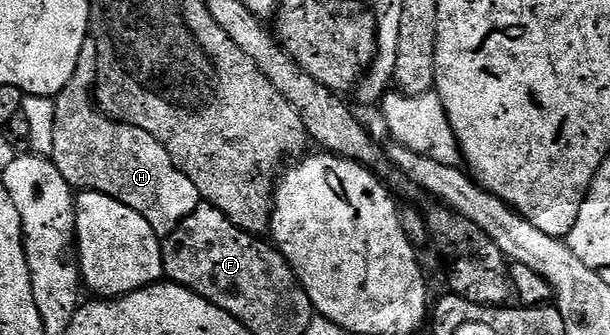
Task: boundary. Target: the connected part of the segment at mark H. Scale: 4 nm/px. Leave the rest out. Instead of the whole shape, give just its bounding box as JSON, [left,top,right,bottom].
[52,36,201,237]

